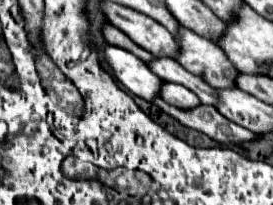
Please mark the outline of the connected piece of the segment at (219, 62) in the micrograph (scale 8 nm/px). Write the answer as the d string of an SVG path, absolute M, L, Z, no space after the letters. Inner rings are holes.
M181 25L177 27L175 41L179 45L175 61L181 67L185 67L189 73L201 77L211 87L235 85L233 73L237 73L237 69L221 53L221 49L217 49L217 45L213 45L213 41L209 41Z

